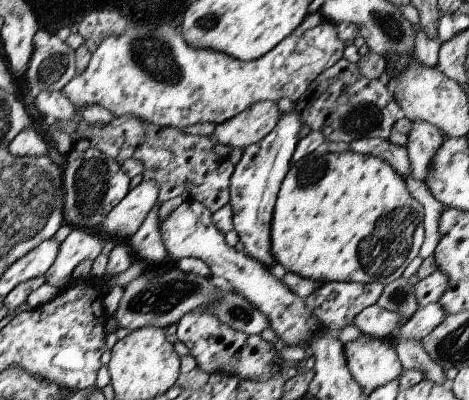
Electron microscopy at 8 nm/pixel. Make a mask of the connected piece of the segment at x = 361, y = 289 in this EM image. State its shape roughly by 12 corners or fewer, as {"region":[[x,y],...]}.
{"region":[[384,283],[321,284],[308,310],[338,333],[377,305]]}

